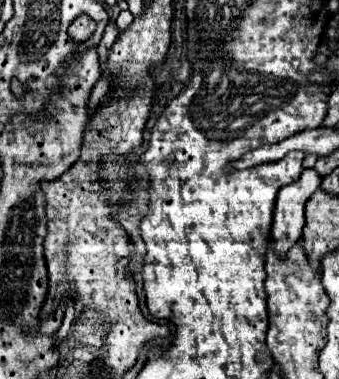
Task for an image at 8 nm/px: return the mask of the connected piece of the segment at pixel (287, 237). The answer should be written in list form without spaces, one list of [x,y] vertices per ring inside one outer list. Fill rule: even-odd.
[[[303,170],[301,178],[289,186],[283,186],[277,196],[277,206],[273,214],[273,230],[271,238],[275,242],[275,254],[285,258],[291,246],[301,238],[301,230],[305,226],[305,202],[313,196],[313,192],[321,186],[315,170]]]

